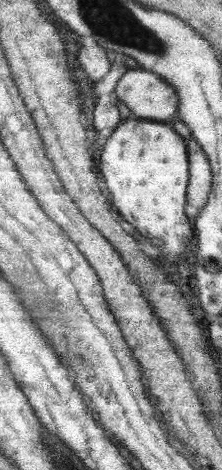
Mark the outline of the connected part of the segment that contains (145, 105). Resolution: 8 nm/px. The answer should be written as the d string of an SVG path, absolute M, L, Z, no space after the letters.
M141 68L128 70L119 80L116 94L118 99L130 107L136 118L169 123L176 120L179 114L180 97L175 87L153 71Z

